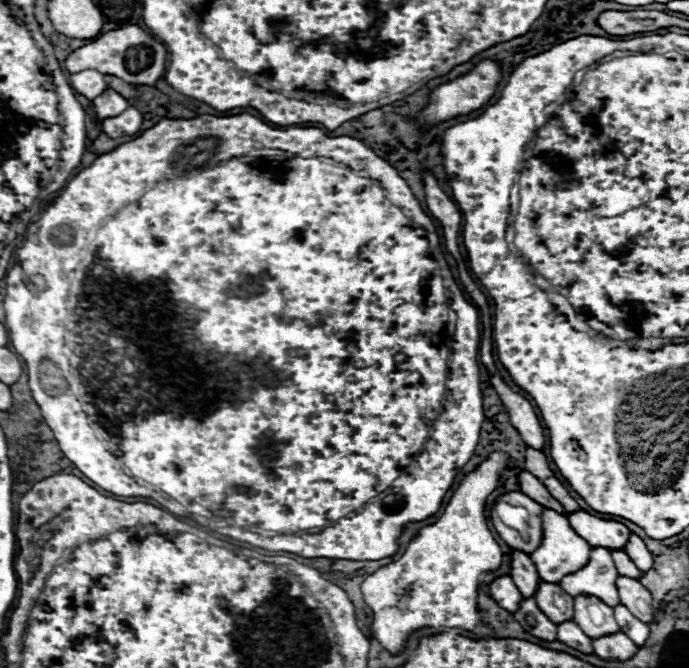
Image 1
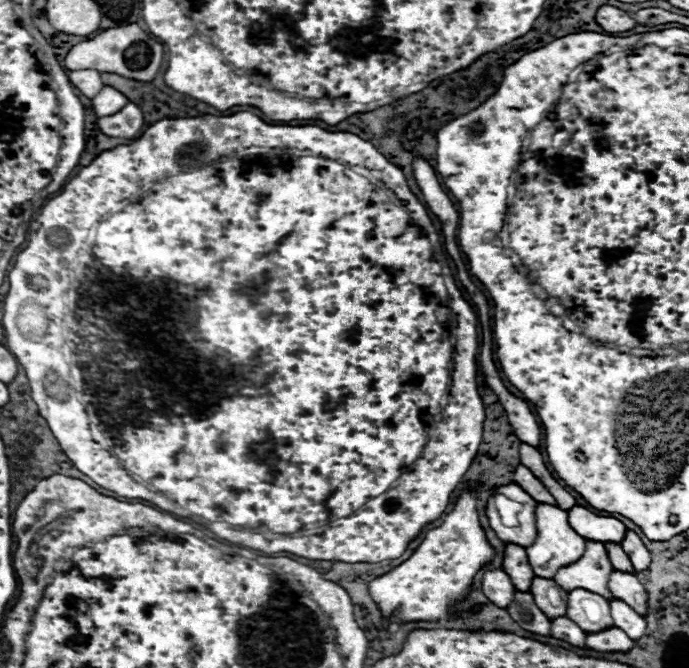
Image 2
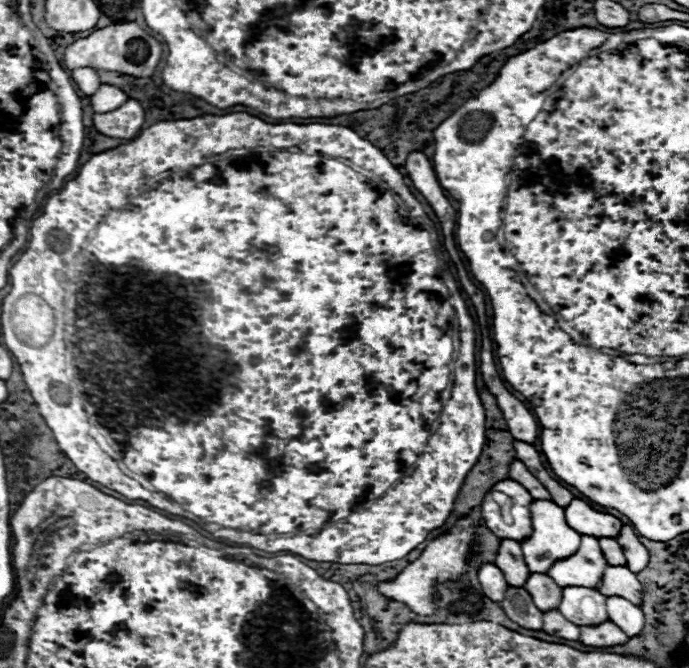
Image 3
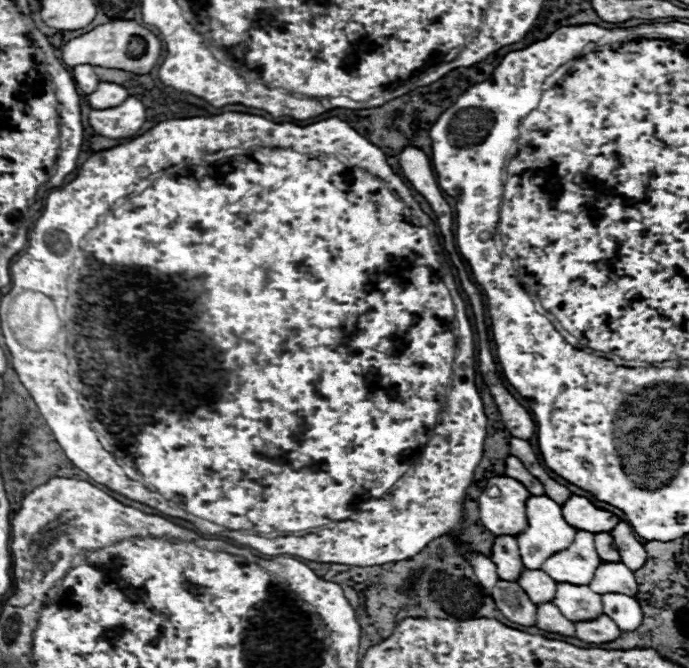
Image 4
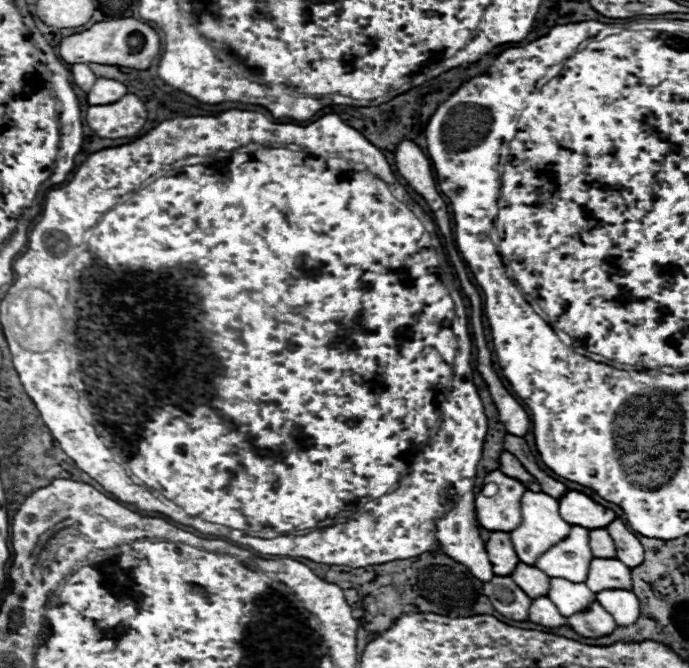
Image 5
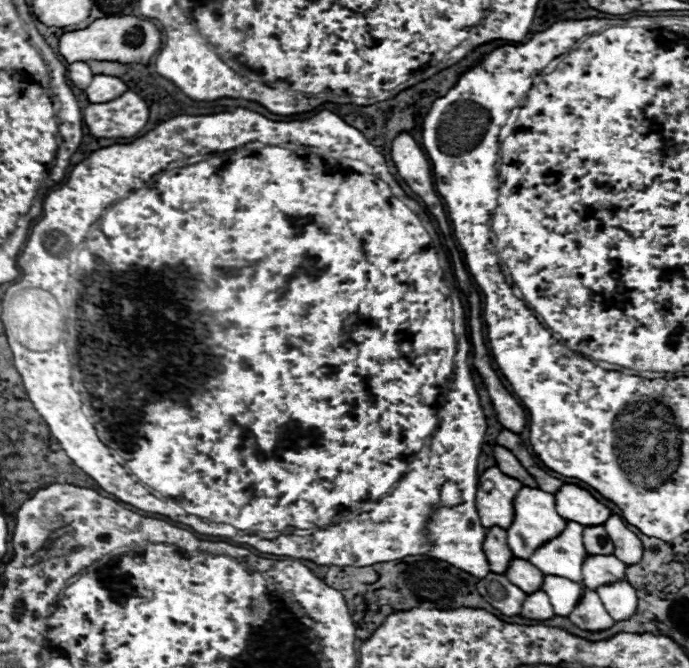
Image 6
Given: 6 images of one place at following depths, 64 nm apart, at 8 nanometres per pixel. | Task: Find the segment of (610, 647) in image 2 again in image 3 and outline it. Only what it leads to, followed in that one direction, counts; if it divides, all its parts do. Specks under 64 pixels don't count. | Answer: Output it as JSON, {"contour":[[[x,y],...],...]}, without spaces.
{"contour":[[[604,622],[600,626],[582,626],[580,638],[582,638],[582,644],[596,646],[596,648],[620,646],[628,642],[628,636],[612,622]]]}

